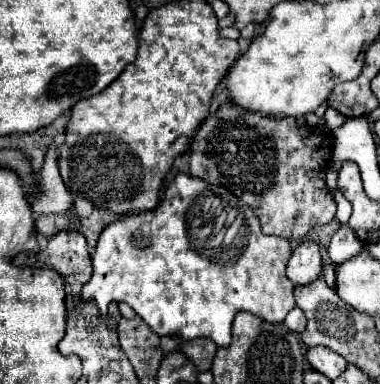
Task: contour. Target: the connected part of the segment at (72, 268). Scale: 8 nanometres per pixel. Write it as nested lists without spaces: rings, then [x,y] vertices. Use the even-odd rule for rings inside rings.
[[[61,231],[61,233],[57,233],[49,241],[47,251],[37,253],[33,259],[35,259],[33,265],[37,265],[37,267],[55,269],[65,279],[71,277],[71,285],[65,285],[65,293],[67,293],[67,287],[79,289],[79,293],[81,293],[83,283],[93,273],[87,241],[77,231]]]

